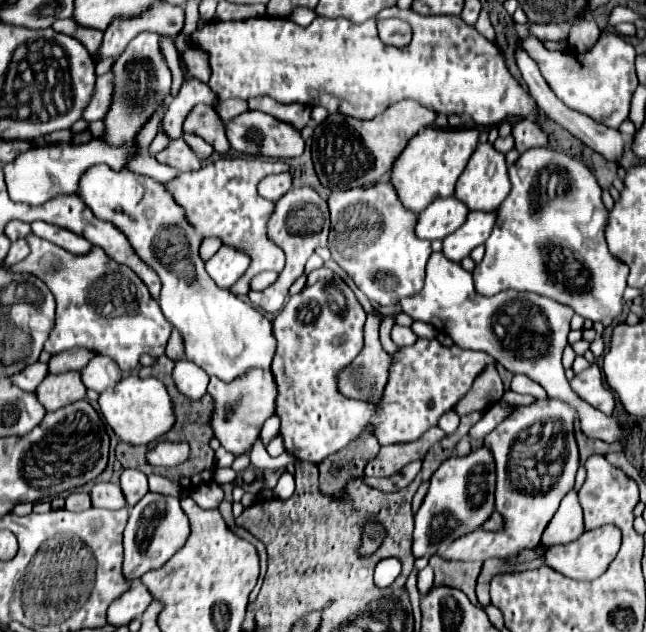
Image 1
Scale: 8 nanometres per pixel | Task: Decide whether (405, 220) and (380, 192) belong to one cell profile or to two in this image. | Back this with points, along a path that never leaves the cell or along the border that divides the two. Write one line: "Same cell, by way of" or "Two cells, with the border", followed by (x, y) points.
Same cell, by way of (386, 213)

